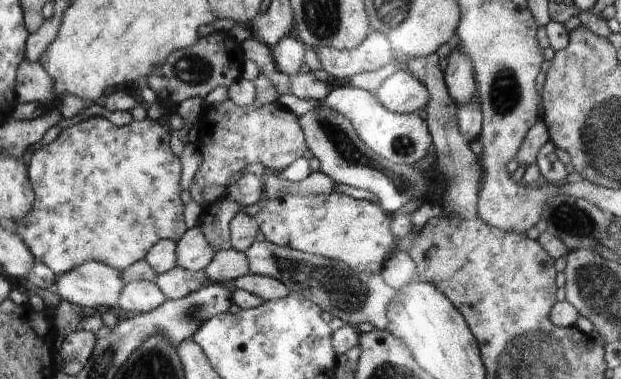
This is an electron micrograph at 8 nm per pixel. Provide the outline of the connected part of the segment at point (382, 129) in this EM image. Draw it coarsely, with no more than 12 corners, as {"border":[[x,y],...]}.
{"border":[[336,83],[321,104],[396,164],[432,153],[426,121],[388,110],[371,92]]}

